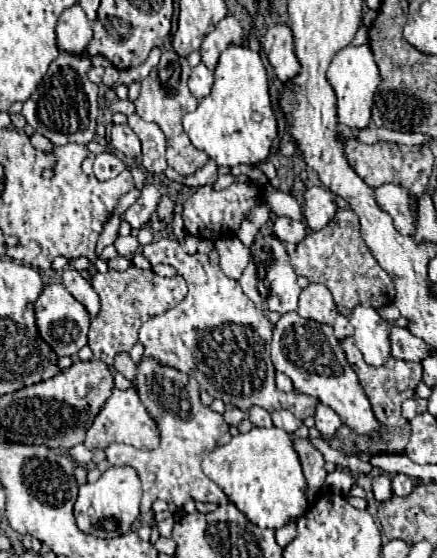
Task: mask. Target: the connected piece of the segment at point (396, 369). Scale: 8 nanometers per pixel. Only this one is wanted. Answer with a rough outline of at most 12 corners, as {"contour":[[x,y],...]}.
{"contour":[[351,336],[341,350],[381,424],[379,440],[337,430],[347,456],[403,454],[411,426],[401,402],[415,396],[421,364],[369,366]]}

